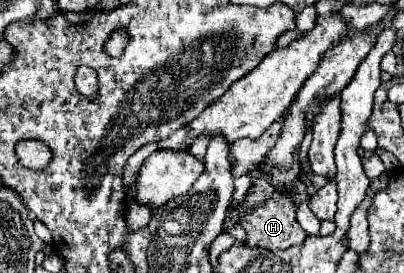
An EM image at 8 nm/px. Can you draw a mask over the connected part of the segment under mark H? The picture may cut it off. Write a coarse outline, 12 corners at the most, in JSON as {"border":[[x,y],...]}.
{"border":[[285,192],[245,214],[251,248],[285,250],[307,238]]}

